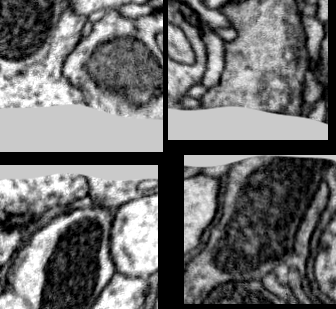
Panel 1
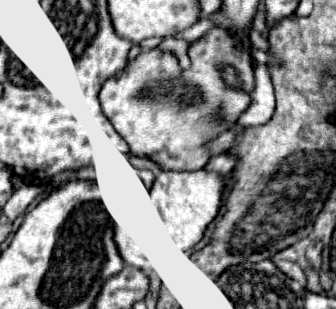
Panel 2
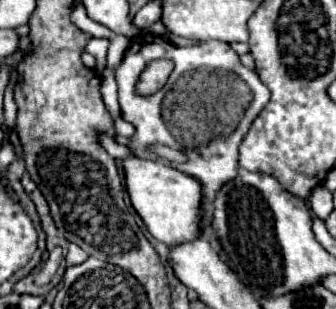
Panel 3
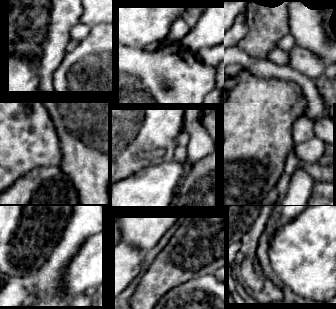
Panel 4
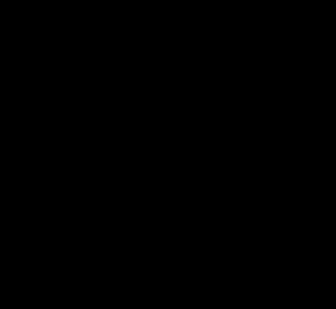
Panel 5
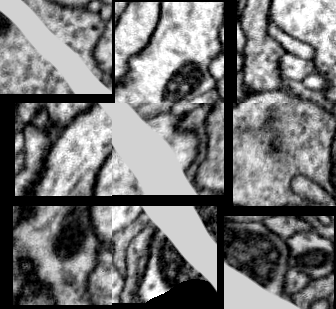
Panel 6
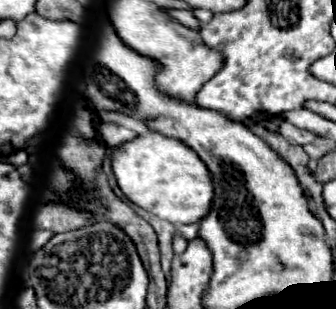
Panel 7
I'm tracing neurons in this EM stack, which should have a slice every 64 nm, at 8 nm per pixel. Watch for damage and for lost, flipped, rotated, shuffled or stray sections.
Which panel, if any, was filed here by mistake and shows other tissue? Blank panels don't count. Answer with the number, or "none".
none

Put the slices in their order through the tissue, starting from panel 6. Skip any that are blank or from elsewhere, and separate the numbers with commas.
6, 7, 2, 1, 3, 4

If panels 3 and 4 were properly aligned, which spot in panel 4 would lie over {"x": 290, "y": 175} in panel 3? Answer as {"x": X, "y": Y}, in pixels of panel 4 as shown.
{"x": 11, "y": 162}

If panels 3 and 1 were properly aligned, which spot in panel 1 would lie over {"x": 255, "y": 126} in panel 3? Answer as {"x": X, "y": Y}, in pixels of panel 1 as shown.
{"x": 75, "y": 97}

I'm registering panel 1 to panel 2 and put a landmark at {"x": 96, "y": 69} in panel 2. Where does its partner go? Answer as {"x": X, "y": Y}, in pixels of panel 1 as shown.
{"x": 54, "y": 52}

